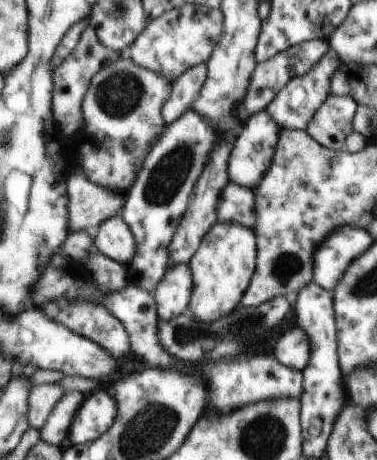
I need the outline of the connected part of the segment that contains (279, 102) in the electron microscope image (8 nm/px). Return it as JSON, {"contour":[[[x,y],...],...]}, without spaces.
{"contour":[[[330,48],[327,54],[308,73],[292,78],[287,83],[287,86],[275,96],[275,99],[268,103],[268,106],[265,108],[266,113],[272,117],[272,121],[281,130],[305,130],[308,123],[314,118],[315,112],[319,110],[320,106],[323,106],[324,99],[327,99],[327,96],[330,94],[329,79],[334,71],[338,70],[338,61],[339,57]]]}

